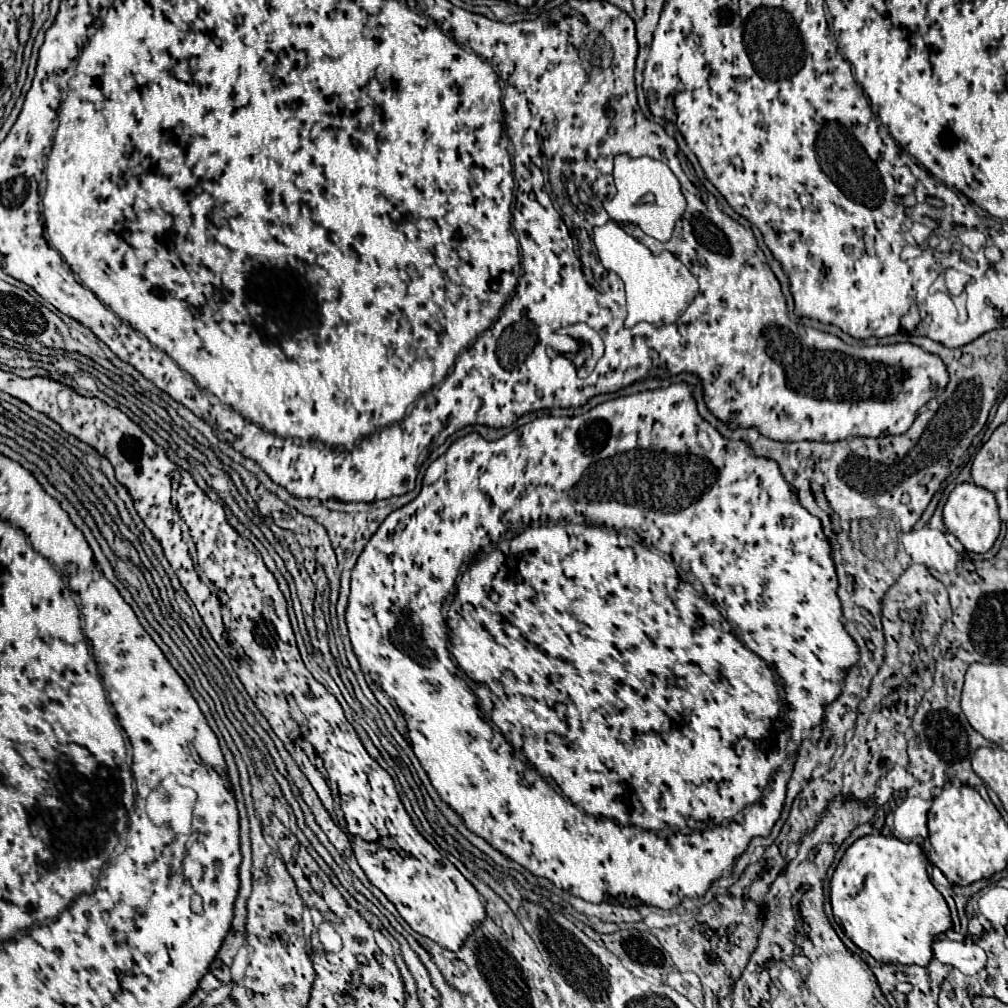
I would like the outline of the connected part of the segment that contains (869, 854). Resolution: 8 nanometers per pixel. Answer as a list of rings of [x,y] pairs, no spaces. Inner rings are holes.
[[[881,833],[857,839],[843,853],[831,877],[831,907],[843,933],[881,963],[925,967],[933,957],[933,939],[953,925],[943,895],[929,881],[921,847]]]

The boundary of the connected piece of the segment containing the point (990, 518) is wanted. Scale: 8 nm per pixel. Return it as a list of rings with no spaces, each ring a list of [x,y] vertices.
[[[959,483],[943,509],[943,521],[949,533],[953,533],[967,551],[973,553],[987,553],[995,539],[999,537],[999,529],[1001,529],[1001,519],[999,519],[999,511],[997,511],[997,501],[995,495],[989,489],[983,489],[975,483]]]

